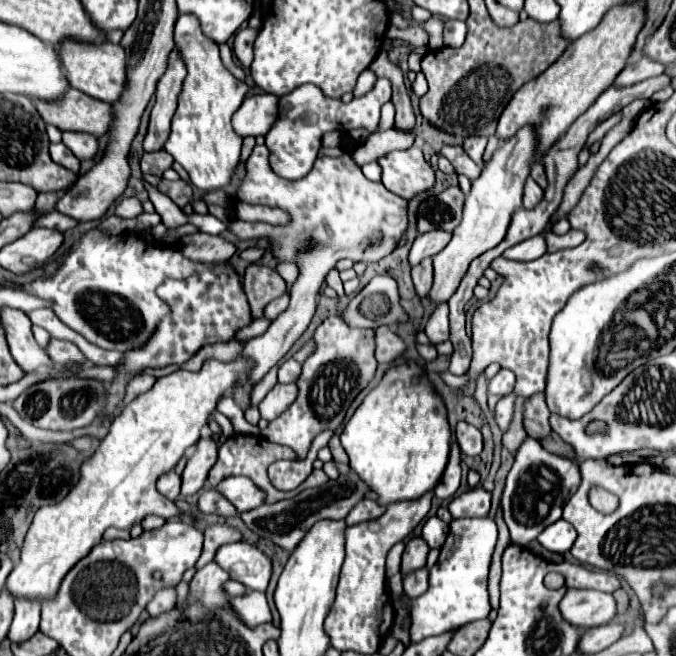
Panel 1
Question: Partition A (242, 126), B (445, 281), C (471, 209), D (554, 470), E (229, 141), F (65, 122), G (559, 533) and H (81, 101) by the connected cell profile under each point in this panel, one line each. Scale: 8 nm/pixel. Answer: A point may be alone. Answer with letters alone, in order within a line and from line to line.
A
B C
D
E
F H
G

